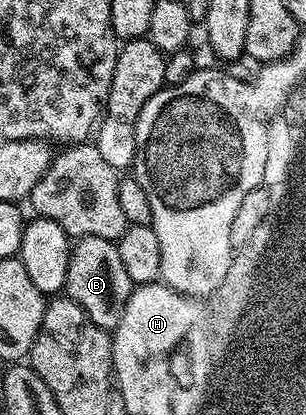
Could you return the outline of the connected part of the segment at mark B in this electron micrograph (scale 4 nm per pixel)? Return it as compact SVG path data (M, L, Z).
M93 235L75 240L70 265L66 269L64 291L67 298L82 305L86 317L90 317L94 325L109 333L115 331L122 317L122 309L126 309L126 301L130 297L133 286L130 276L126 274L126 268L118 258L118 249L113 240Z

